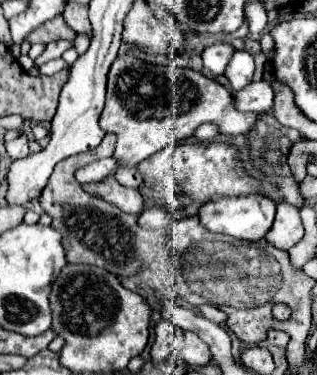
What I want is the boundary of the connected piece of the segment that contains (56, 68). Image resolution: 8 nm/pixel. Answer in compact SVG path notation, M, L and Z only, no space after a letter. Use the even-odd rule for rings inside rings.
M58 58L58 60L50 60L50 62L42 64L42 66L38 66L38 70L40 70L42 76L52 76L52 74L60 72L62 68L68 68L68 64L66 64L62 58Z

